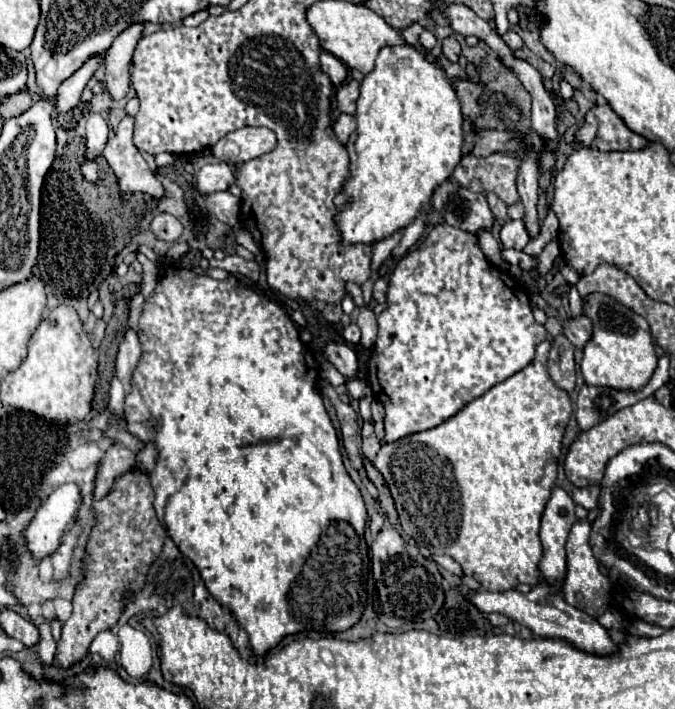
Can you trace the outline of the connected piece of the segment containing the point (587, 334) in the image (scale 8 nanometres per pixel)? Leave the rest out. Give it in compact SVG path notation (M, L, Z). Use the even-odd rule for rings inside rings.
M575 316L563 322L563 334L575 348L583 348L591 338L591 322L585 316Z

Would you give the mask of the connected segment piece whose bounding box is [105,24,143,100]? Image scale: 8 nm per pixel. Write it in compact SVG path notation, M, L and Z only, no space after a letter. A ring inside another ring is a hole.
M133 24L127 30L123 30L113 46L109 48L105 56L105 84L113 100L125 98L129 92L129 64L137 46L137 40L141 38L141 28L143 24Z

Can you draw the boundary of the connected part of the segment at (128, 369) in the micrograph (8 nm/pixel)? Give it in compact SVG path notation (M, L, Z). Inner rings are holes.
M131 328L125 332L125 338L119 346L119 354L117 354L117 378L123 382L125 394L131 392L131 374L137 368L141 358L141 342L137 332L133 332Z

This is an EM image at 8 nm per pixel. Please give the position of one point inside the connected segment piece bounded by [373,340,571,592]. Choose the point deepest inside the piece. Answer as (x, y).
(474, 488)

